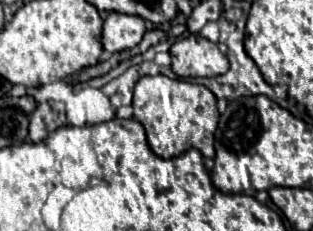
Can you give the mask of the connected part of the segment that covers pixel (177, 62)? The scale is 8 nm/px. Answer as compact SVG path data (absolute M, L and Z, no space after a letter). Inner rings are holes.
M190 34L182 40L176 40L170 46L170 56L172 70L180 78L220 76L228 70L228 58L220 52L218 44L200 34Z

